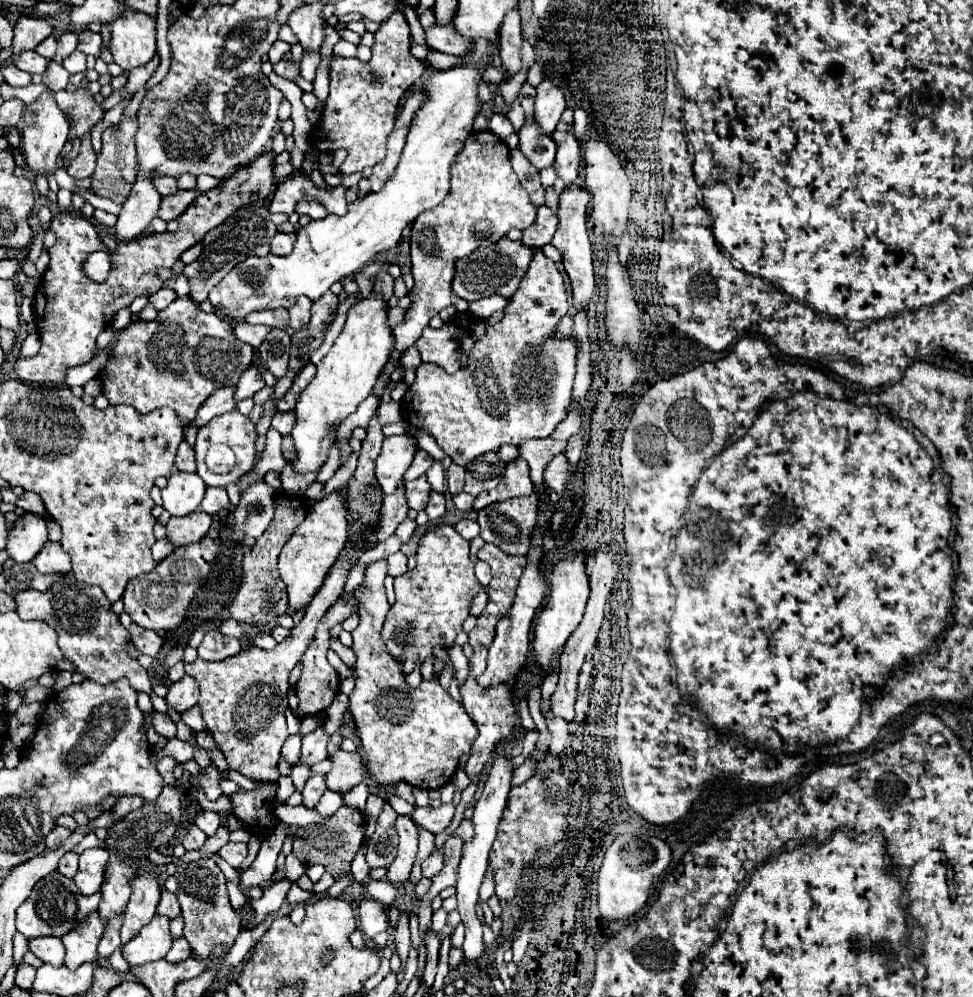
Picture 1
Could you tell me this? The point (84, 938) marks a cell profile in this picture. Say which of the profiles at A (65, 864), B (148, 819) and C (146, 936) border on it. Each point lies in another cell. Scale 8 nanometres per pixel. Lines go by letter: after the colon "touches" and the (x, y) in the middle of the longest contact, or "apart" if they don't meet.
A: apart
B: touches (101, 916)
C: apart

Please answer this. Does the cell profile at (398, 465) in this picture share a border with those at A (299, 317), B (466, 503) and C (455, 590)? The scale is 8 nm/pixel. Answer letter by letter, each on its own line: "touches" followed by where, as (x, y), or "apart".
A: apart
B: apart
C: apart

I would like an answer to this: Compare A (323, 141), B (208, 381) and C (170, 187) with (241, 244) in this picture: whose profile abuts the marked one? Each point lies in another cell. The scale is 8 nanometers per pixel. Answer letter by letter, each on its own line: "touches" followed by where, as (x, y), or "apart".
A: apart
B: touches (194, 299)
C: apart

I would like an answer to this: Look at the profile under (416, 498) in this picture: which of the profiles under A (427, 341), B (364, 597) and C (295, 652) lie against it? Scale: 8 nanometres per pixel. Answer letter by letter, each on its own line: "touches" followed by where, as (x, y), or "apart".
A: apart
B: apart
C: touches (405, 496)

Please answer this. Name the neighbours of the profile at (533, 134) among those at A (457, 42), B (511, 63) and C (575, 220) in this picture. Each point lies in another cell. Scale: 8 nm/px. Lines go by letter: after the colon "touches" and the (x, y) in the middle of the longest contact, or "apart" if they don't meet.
A: apart
B: apart
C: apart

